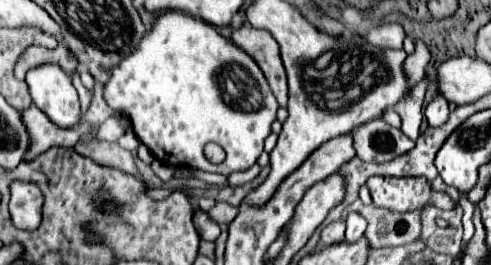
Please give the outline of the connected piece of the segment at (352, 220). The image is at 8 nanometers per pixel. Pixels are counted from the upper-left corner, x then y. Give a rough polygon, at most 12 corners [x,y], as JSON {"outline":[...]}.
{"outline":[[361,214],[347,216],[345,240],[355,242],[365,234],[367,220]]}

